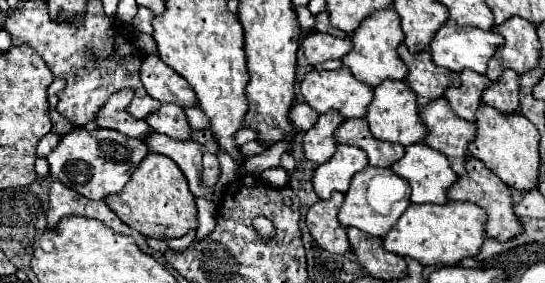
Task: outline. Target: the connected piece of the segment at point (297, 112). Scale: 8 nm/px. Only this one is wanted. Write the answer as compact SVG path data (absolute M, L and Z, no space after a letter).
M295 104L291 108L291 122L299 130L309 130L313 126L313 122L317 122L317 118L319 118L319 114L315 110L311 110L307 104Z

